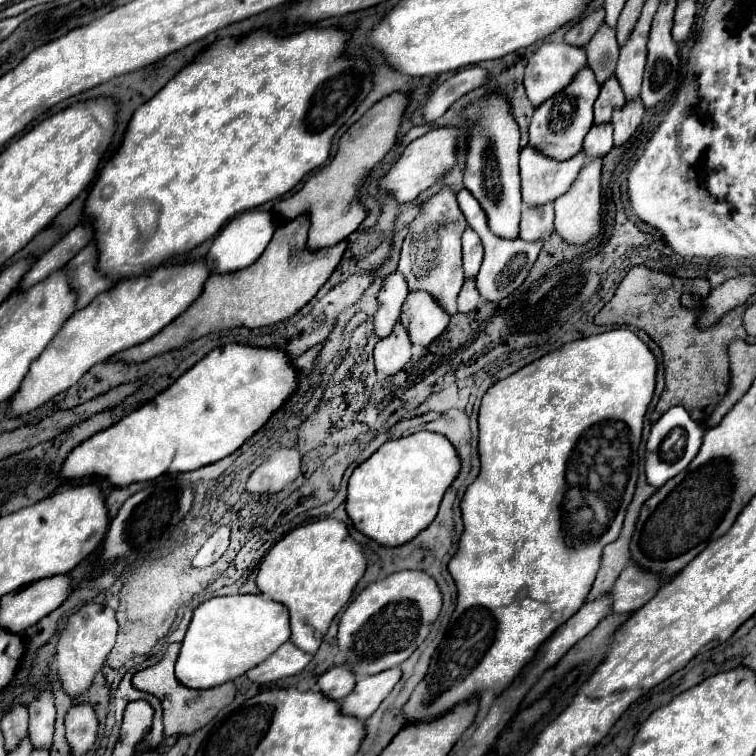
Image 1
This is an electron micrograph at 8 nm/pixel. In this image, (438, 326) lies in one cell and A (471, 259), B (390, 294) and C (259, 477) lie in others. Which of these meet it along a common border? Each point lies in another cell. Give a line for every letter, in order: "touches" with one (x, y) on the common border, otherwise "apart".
A: apart
B: touches (402, 307)
C: apart

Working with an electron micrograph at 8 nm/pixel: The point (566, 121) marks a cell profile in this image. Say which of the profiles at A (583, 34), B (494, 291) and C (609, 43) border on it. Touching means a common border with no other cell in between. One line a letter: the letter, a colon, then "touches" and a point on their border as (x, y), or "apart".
A: apart
B: apart
C: touches (593, 75)

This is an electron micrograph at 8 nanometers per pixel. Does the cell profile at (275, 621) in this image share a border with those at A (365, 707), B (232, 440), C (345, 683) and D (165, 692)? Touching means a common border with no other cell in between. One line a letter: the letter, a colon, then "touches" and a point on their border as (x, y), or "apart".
A: apart
B: apart
C: apart
D: touches (179, 679)

